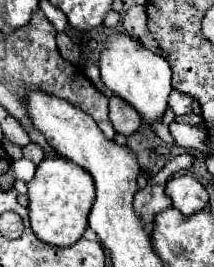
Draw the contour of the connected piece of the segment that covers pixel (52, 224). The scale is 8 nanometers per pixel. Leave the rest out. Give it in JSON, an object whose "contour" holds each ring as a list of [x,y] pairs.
{"contour":[[[47,156],[37,166],[35,178],[27,184],[27,188],[29,188],[29,220],[33,234],[41,242],[57,248],[75,244],[87,228],[87,214],[95,198],[91,174],[61,156]]]}

